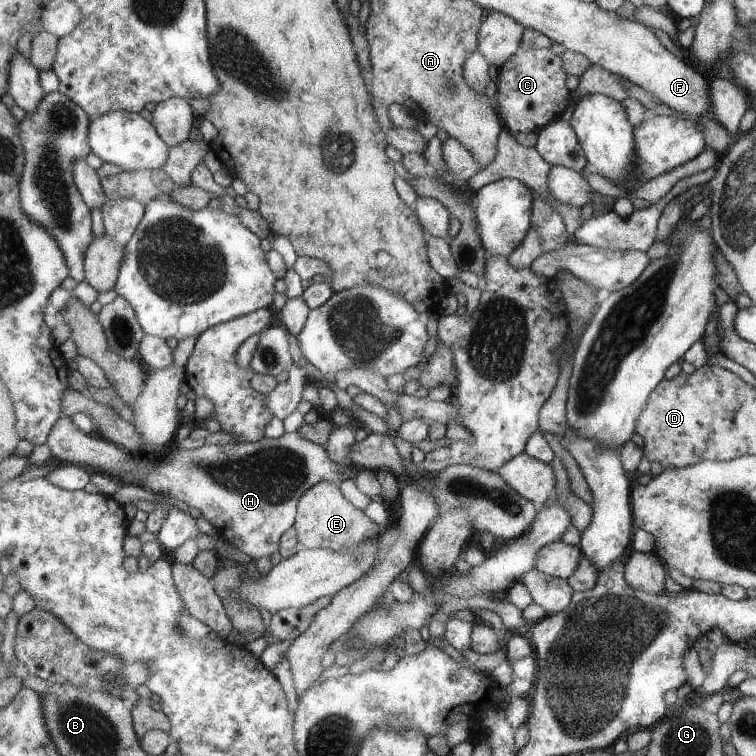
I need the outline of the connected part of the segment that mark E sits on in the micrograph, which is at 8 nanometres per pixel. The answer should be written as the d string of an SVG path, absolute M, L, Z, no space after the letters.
M324 480L312 486L301 497L298 504L298 515L294 527L298 532L300 544L307 549L327 548L340 549L349 544L356 547L375 535L381 534L383 527L375 524L365 512L353 506L341 492L339 483Z

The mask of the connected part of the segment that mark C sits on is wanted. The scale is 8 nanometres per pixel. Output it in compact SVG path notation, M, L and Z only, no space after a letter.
M521 46L499 69L497 78L498 116L505 128L514 135L517 132L539 132L559 119L573 100L572 91L565 84L567 73L563 60L549 49L526 49Z

